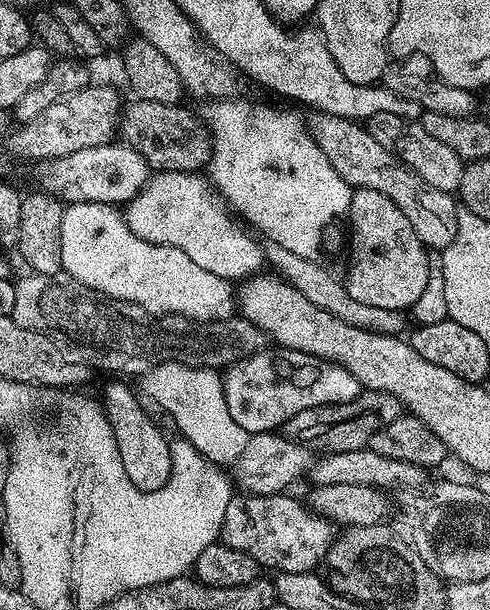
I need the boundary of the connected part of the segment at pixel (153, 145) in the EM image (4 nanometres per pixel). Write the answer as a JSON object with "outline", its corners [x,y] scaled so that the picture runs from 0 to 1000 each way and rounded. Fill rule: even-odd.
{"outline":[[[267,164],[267,172],[247,180],[245,225],[259,238],[273,239],[298,262],[308,279],[324,284],[367,280],[404,284],[429,269],[429,218],[402,184],[378,179],[378,170],[345,172],[308,166]]]}

